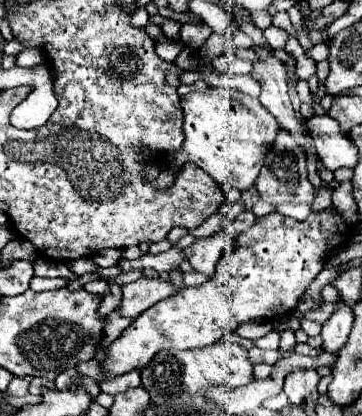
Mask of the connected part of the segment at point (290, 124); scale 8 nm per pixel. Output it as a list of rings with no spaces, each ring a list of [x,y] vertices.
[[[251,46],[257,54],[253,62],[251,76],[261,84],[261,104],[277,118],[277,122],[287,128],[293,136],[301,130],[307,130],[303,124],[295,120],[295,112],[291,108],[291,100],[287,94],[287,66],[281,62],[271,48],[267,46]]]

